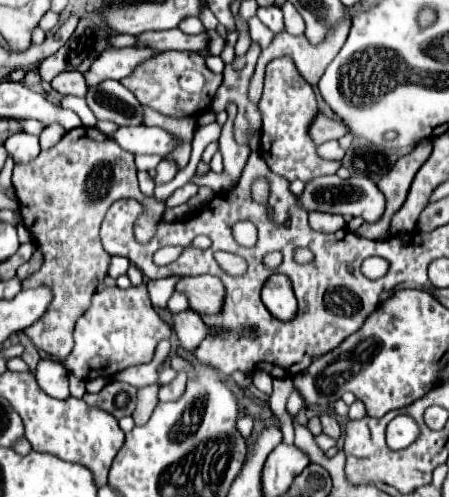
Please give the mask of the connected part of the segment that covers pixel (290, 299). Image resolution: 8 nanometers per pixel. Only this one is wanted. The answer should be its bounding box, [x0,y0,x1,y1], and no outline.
[264,273,296,319]

